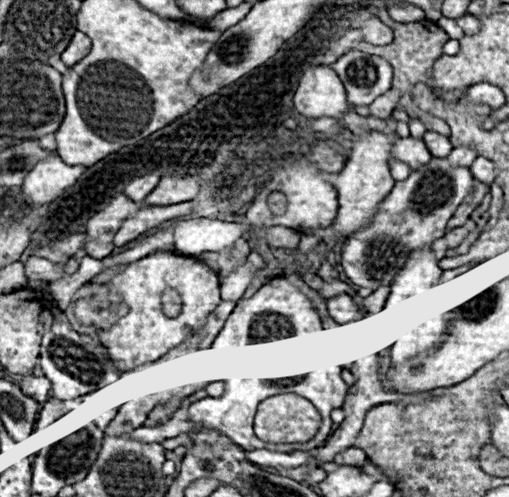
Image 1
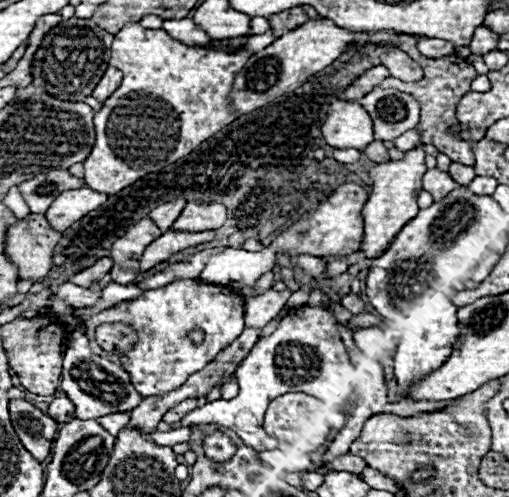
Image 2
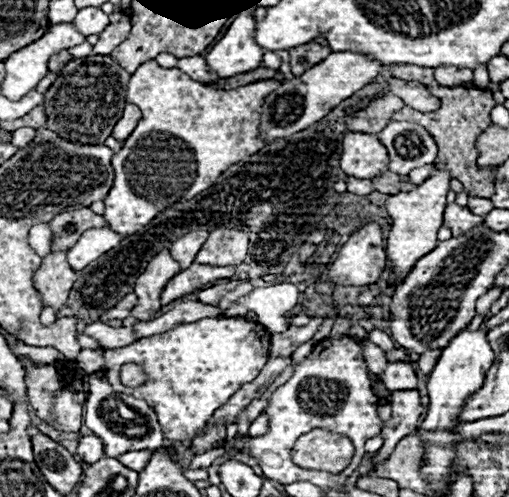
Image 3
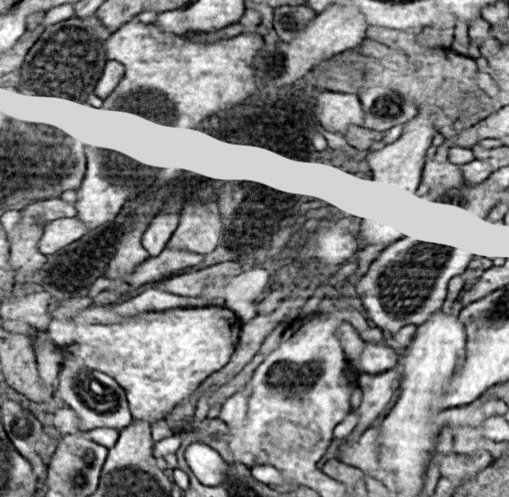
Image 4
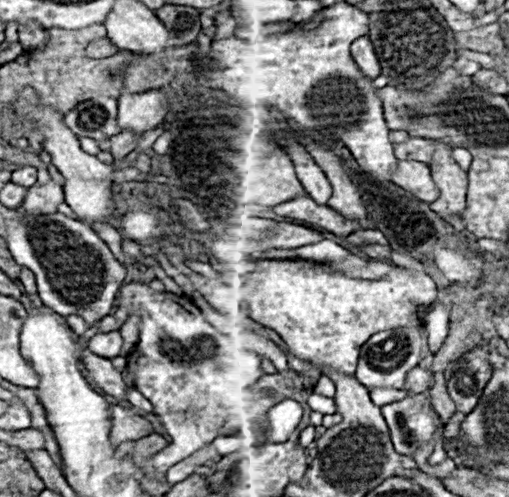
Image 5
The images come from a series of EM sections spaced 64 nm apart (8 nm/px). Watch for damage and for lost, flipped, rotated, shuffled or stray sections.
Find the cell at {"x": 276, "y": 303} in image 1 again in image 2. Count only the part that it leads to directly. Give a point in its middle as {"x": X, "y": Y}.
{"x": 304, "y": 354}

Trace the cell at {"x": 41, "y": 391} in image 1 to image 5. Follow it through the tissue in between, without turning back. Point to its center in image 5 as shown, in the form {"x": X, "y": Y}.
{"x": 418, "y": 381}

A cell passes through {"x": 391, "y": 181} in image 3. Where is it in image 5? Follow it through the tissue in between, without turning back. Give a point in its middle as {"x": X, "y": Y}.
{"x": 128, "y": 141}

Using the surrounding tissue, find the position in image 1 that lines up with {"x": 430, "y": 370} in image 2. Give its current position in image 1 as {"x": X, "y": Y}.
{"x": 427, "y": 357}

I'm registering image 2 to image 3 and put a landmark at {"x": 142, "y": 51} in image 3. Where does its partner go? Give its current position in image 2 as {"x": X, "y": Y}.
{"x": 125, "y": 14}

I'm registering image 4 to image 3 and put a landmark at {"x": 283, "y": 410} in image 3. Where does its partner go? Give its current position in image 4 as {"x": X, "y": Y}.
{"x": 251, "y": 396}

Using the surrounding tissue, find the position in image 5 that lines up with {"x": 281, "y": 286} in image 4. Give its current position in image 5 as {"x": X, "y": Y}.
{"x": 198, "y": 260}

